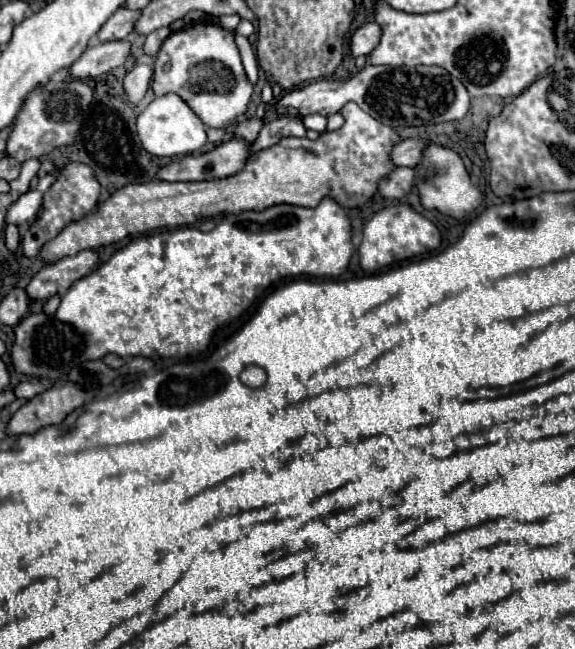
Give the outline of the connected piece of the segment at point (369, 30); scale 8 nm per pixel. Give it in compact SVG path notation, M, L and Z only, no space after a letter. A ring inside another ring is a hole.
M364 23L362 27L358 27L356 33L352 35L352 41L350 41L352 55L354 57L368 55L378 45L380 35L382 35L382 29L378 27L378 23Z

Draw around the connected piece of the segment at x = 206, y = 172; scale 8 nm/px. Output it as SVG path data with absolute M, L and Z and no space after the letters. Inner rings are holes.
M232 139L228 143L222 143L218 147L214 147L208 153L202 155L186 155L180 161L174 161L166 167L162 167L158 171L156 179L164 179L164 181L210 181L210 179L224 179L230 175L236 175L246 161L252 157L254 153L250 151L250 143L246 143L244 139Z

